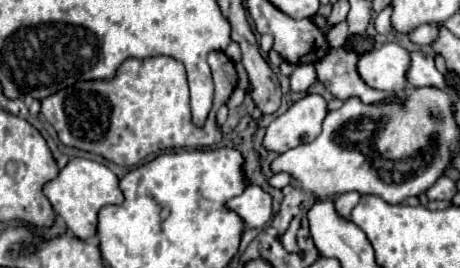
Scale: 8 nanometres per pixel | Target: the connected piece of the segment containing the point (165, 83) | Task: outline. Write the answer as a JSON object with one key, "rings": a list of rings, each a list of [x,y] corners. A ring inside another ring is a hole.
{"rings":[[[222,51],[211,52],[207,61],[214,68],[214,111],[200,129],[190,121],[184,65],[162,55],[152,59],[126,59],[110,81],[80,81],[74,87],[62,89],[42,101],[42,115],[56,129],[64,145],[96,153],[122,167],[134,167],[158,151],[210,147],[222,139],[222,131],[216,127],[216,111],[228,103],[238,85],[238,73],[234,61]]]}

